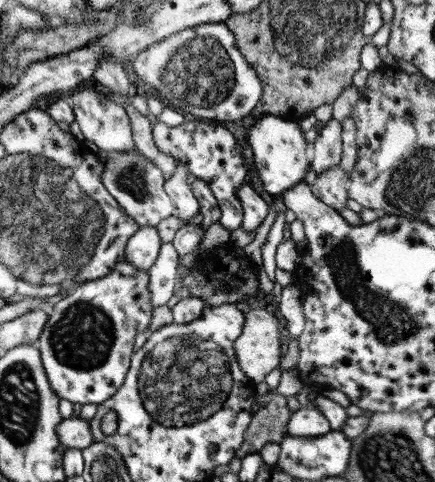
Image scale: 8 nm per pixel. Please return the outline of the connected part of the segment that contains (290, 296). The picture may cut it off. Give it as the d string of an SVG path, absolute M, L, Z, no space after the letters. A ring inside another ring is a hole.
M290 284L282 288L282 296L278 305L280 315L286 319L288 324L288 335L294 340L298 340L303 333L305 326L305 316L301 303L301 293L298 284Z

